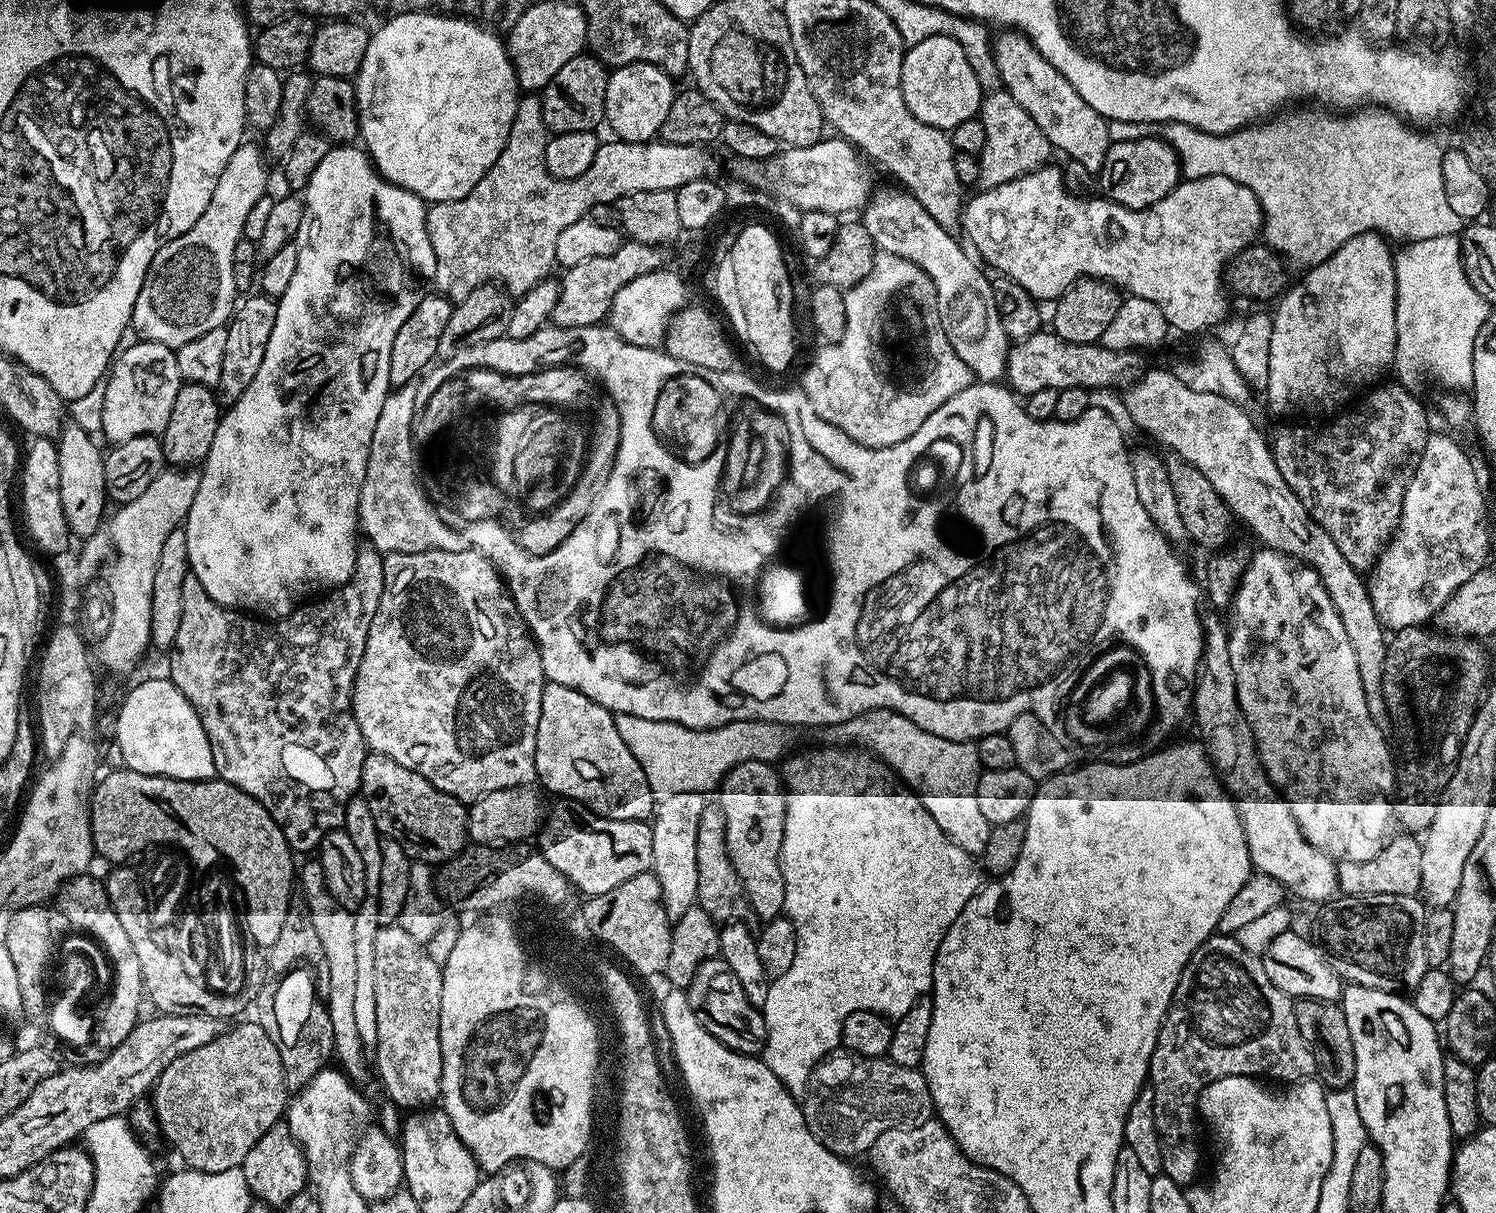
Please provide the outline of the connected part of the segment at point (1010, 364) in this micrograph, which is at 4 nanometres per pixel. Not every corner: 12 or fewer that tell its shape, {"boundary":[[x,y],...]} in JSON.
{"boundary":[[1051,330],[1008,349],[1006,384],[1112,388],[1141,375],[1140,352],[1075,344]]}

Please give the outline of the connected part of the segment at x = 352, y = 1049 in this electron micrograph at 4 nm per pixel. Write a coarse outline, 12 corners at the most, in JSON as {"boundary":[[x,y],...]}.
{"boundary":[[319,859],[298,888],[322,941],[335,1059],[353,1081],[370,1076],[354,1019],[354,912],[332,897]]}

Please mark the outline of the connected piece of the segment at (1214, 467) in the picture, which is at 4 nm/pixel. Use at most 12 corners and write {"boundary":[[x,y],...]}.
{"boundary":[[1152,368],[1128,416],[1194,466],[1233,517],[1326,590],[1366,710],[1389,637],[1365,577],[1286,486],[1239,404]]}

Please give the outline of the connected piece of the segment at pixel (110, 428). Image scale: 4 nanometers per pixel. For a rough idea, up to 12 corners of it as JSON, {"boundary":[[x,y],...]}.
{"boundary":[[141,339],[106,376],[102,436],[163,434],[182,379],[175,351]]}

